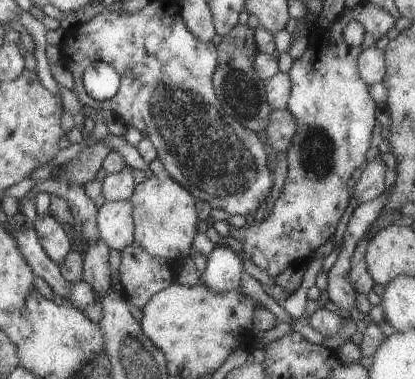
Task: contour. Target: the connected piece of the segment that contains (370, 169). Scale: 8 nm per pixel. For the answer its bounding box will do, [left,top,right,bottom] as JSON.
[353,154,386,206]

